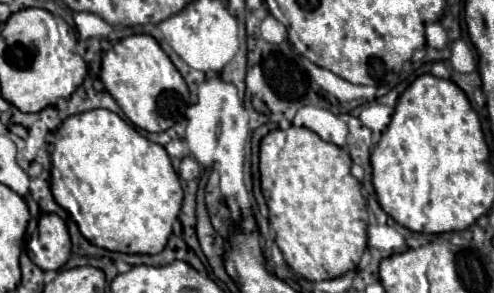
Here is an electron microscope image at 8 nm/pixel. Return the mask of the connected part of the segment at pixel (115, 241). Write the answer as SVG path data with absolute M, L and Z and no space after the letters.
M92 109L66 117L56 131L52 151L52 195L56 203L70 213L80 233L92 245L118 253L160 253L172 234L174 219L180 213L184 197L166 149L142 137L132 125L108 109Z

